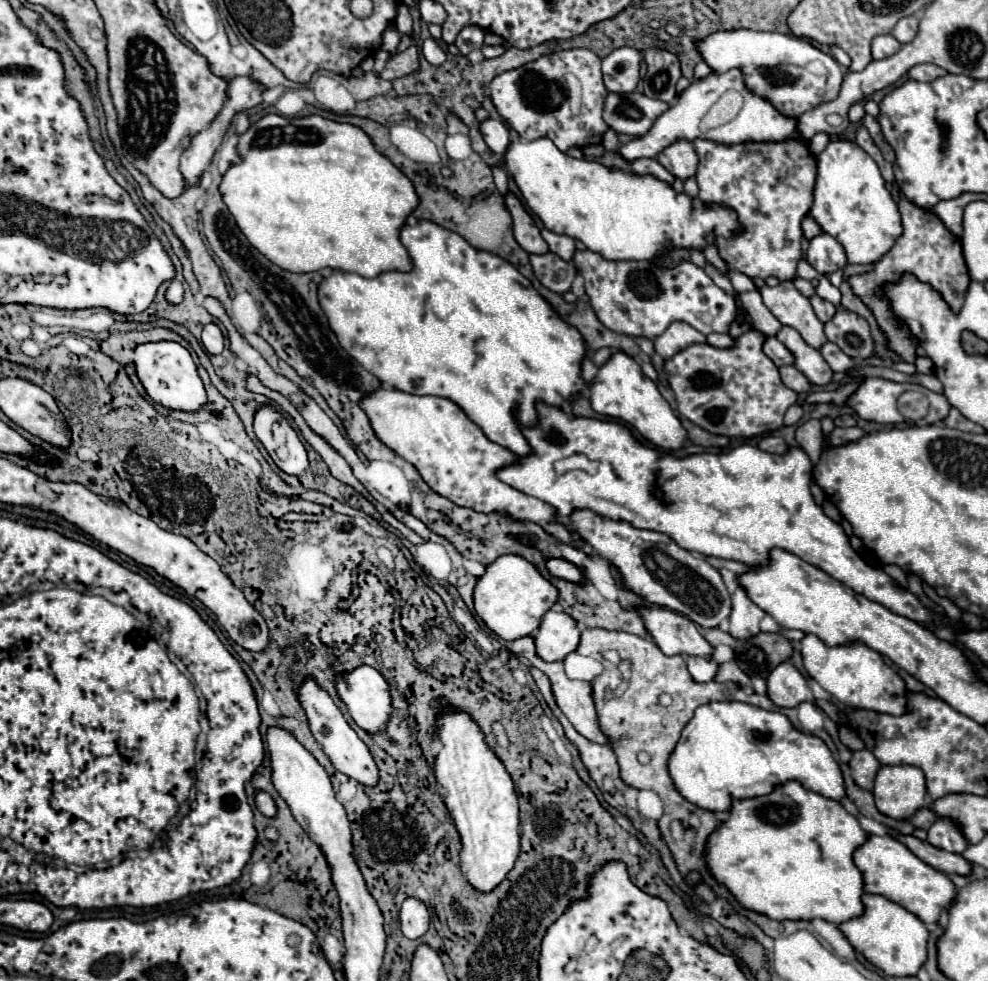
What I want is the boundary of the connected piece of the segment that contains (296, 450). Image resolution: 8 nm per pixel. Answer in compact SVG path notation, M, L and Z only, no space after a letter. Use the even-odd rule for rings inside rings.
M261 406L255 414L255 436L265 446L271 460L291 476L299 476L307 470L309 460L307 452L297 436L297 432L289 426L289 422L271 406Z

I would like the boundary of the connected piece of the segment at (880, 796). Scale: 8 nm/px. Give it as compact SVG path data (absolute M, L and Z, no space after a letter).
M881 766L875 778L877 810L893 820L907 820L925 806L925 776L917 766Z

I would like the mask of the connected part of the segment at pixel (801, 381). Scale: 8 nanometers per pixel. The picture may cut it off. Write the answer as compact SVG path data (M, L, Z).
M781 366L779 368L779 374L781 374L781 380L787 388L795 390L795 392L807 392L811 388L809 380L795 368L795 366Z

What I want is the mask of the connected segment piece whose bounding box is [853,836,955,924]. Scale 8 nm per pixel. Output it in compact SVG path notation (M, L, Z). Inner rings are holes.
M869 836L853 852L853 862L863 874L863 890L869 894L885 896L887 900L903 906L925 924L937 922L943 908L949 908L955 898L955 886L947 874L937 872L923 860L919 860L905 844L891 836Z

